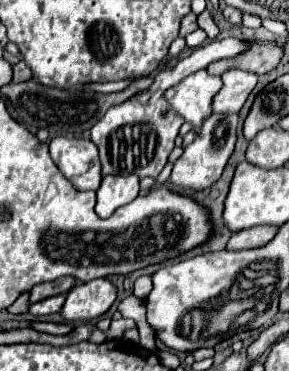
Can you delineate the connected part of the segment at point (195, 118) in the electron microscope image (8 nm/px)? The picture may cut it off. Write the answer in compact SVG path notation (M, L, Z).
M199 70L165 90L163 98L169 102L169 106L193 126L193 130L183 137L183 148L193 142L203 120L211 114L211 100L219 88L221 78L213 78L207 74L207 70Z

